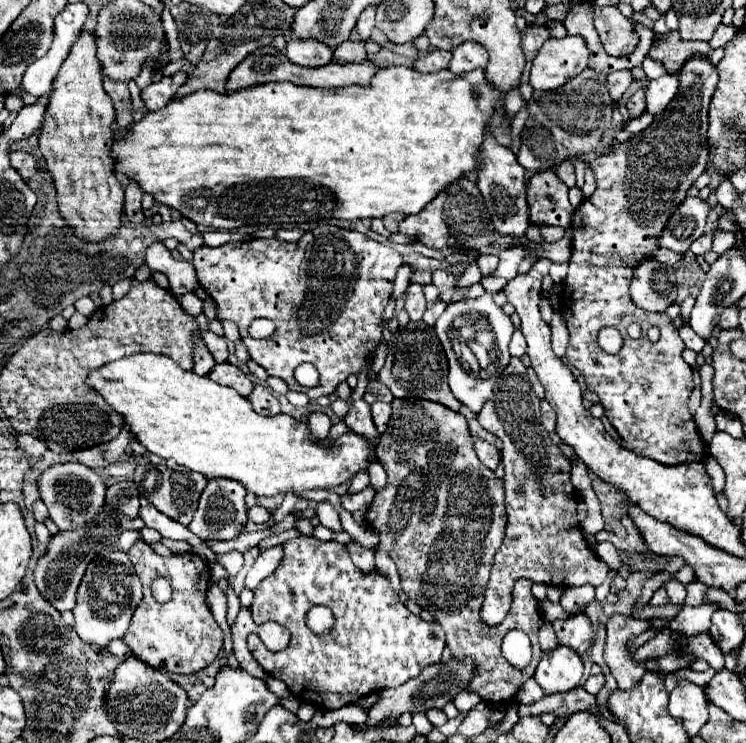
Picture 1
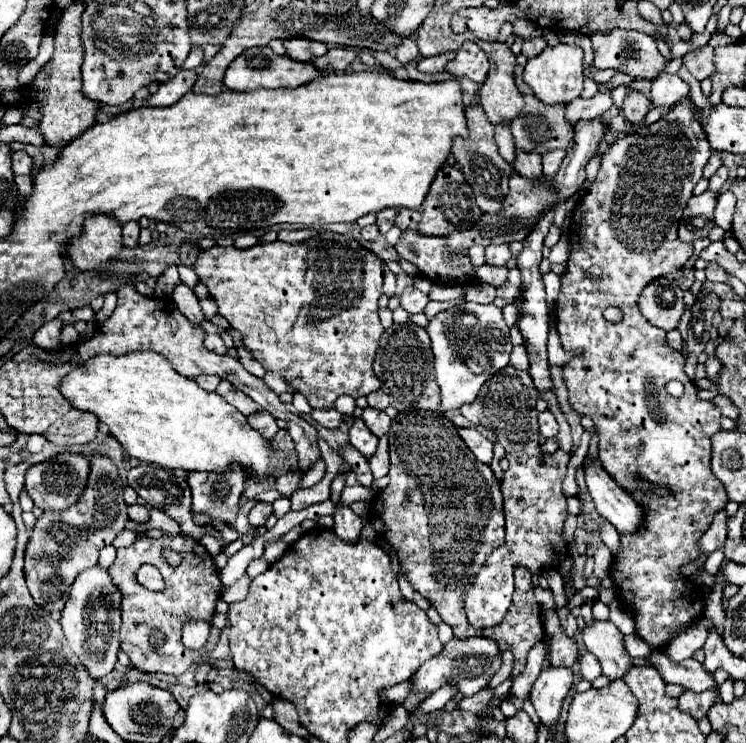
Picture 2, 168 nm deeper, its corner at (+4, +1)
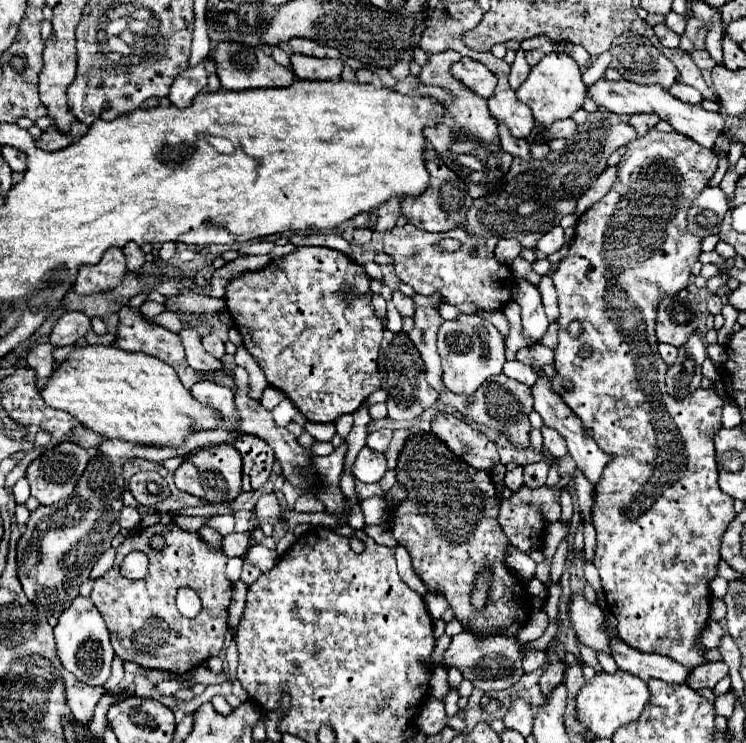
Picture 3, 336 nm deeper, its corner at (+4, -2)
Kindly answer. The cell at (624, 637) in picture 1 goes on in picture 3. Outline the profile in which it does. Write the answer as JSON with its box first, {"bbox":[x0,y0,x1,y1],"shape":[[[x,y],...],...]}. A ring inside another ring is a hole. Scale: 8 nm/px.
{"bbox":[568,593,610,651],"shape":[[[572,593],[570,605],[568,605],[570,623],[578,635],[578,639],[596,649],[596,651],[610,651],[608,635],[604,629],[604,617],[602,609],[598,605],[592,605],[586,601],[584,593]]]}

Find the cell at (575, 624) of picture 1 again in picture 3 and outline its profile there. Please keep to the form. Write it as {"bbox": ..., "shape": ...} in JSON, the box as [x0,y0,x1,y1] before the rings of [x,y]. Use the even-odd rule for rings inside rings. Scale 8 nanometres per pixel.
{"bbox":[540,661,564,697],"shape":[[[554,661],[546,667],[546,671],[540,677],[540,691],[544,697],[548,697],[552,693],[552,689],[556,689],[556,685],[560,685],[564,679],[564,663],[562,661]]]}

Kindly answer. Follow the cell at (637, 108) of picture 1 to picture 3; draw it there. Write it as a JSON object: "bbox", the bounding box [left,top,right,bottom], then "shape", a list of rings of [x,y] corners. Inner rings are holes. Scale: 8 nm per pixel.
{"bbox":[626,115,660,137],"shape":[[[632,115],[632,117],[626,117],[626,121],[628,121],[628,123],[636,129],[636,133],[642,137],[642,135],[646,135],[650,129],[654,129],[660,119],[656,119],[656,115]]]}

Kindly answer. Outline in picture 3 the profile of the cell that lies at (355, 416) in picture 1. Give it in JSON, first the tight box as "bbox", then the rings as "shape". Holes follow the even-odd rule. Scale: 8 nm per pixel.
{"bbox":[352,447,386,483],"shape":[[[364,447],[352,467],[352,475],[362,483],[378,483],[386,473],[386,457]]]}

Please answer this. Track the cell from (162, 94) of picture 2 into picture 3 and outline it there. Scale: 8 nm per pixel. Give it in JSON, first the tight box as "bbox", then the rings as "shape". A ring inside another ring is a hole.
{"bbox":[170,63,208,107],"shape":[[[198,63],[196,67],[188,67],[188,71],[180,73],[170,89],[170,101],[176,107],[190,107],[194,97],[206,89],[208,83],[208,71],[204,63]]]}

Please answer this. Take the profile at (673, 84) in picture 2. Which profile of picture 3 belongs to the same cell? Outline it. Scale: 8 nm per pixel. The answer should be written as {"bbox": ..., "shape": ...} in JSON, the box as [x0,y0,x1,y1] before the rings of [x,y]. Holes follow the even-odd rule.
{"bbox":[670,83,702,105],"shape":[[[676,83],[676,85],[672,85],[670,87],[670,93],[674,95],[674,97],[678,97],[680,101],[684,101],[684,103],[692,103],[692,105],[698,105],[698,103],[702,103],[702,95],[700,95],[700,91],[696,91],[694,87],[690,87],[690,85],[684,85],[684,83]]]}

